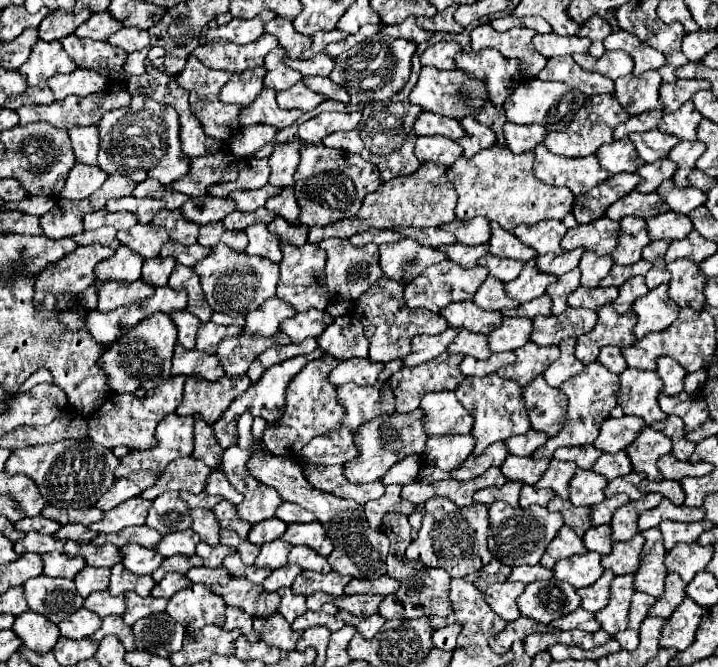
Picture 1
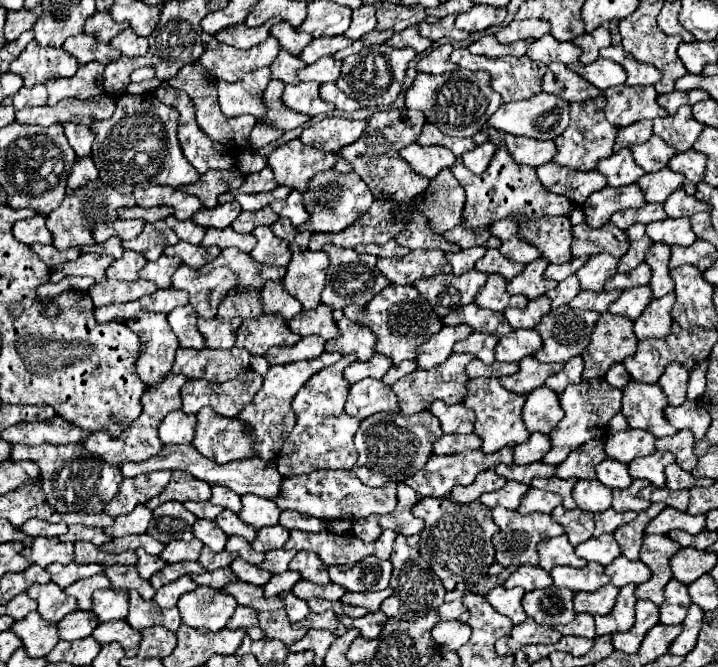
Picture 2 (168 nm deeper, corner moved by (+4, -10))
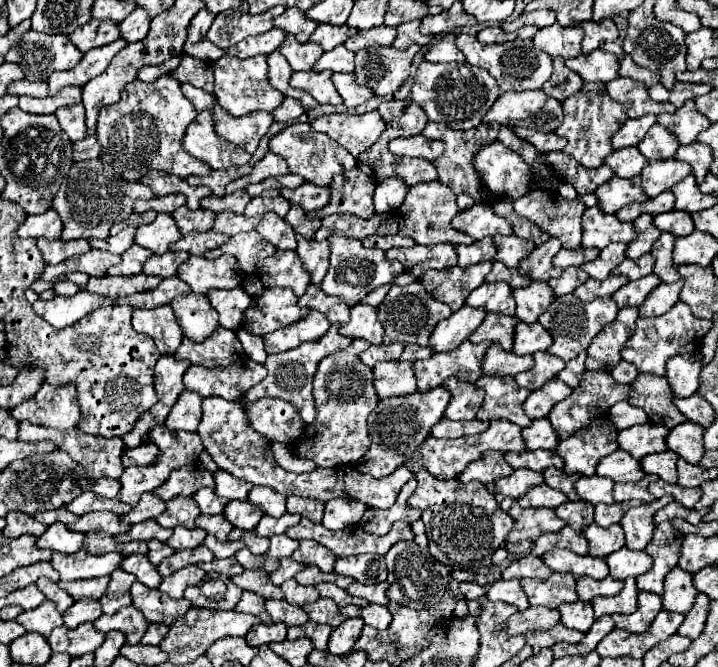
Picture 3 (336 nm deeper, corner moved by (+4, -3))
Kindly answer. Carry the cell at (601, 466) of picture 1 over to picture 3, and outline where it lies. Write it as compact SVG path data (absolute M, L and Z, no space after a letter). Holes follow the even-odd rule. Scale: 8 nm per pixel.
M616 449L608 457L604 457L604 461L600 461L596 473L602 477L610 477L616 483L636 483L644 477L640 463L622 449Z

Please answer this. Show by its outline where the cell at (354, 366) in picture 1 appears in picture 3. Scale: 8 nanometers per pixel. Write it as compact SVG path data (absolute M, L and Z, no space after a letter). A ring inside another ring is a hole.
M400 343L372 345L364 353L360 353L360 361L368 367L374 367L378 361L396 361L402 351L404 351L404 345L400 345Z

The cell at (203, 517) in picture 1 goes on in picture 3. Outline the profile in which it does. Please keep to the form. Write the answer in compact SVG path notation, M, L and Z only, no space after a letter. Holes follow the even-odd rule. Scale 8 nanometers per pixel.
M198 515L196 519L196 527L212 533L218 541L226 541L228 533L234 529L224 515Z

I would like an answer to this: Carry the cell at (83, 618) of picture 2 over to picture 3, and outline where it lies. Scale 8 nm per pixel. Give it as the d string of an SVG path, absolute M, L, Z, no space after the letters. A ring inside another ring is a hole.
M82 599L82 601L76 601L70 609L66 609L64 625L70 629L76 629L82 623L96 621L100 615L102 615L102 607L96 599Z

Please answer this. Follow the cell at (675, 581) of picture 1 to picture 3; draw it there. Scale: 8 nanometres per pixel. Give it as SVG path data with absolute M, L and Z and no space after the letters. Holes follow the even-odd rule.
M674 567L664 581L664 609L674 613L688 613L696 601L698 591L692 585L692 575Z

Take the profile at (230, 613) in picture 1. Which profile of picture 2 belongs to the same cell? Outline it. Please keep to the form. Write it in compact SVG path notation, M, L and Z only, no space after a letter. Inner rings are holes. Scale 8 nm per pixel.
M238 606L226 624L228 628L244 628L252 640L262 640L264 632L258 626L258 612L248 606Z

